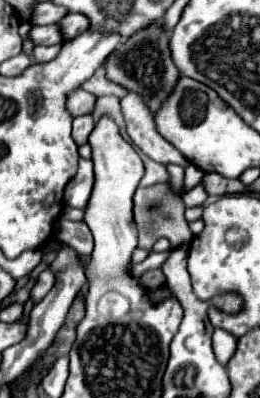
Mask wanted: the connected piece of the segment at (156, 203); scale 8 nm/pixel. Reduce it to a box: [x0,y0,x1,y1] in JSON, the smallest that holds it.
[134,183,194,249]

